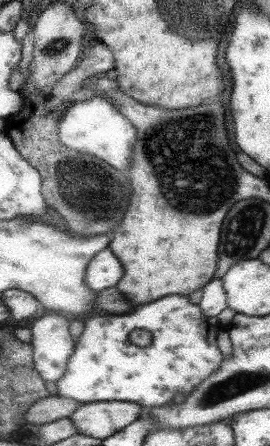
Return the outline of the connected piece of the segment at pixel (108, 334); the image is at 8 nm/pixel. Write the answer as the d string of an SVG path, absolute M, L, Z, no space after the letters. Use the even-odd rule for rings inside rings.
M166 295L147 304L136 306L132 312L123 315L95 314L84 320L84 330L75 341L74 350L66 362L62 378L56 381L56 395L72 399L78 403L128 402L143 406L146 410L172 402L172 397L180 392L188 396L196 385L207 379L222 362L222 355L216 346L216 335L220 325L216 317L201 314L198 304L193 304L187 296ZM134 329L148 331L152 343L148 347L136 347L126 341L126 333Z

